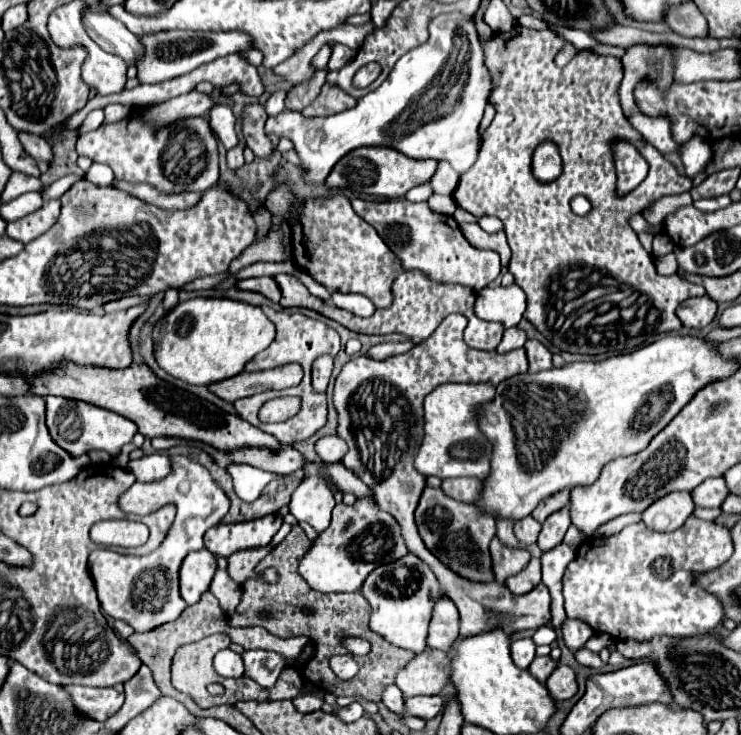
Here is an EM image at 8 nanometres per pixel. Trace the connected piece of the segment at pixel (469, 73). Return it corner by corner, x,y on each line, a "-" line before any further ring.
461,13
439,15
429,23
429,41
417,49
405,53
387,75
387,79
371,93
361,97
355,107
329,115
329,117
303,117
299,111
281,111
277,117
269,117
265,123
267,134
287,137
301,161
305,183
325,183
333,165
357,147
393,147
411,159
447,159
453,169
463,175
477,159
477,127
487,105
491,91
489,71
483,65
483,51
477,41
477,31
471,19

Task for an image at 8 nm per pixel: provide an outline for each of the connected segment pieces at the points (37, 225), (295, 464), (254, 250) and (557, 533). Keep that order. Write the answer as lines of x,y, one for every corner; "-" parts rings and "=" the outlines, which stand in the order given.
45,201
47,205
41,207
41,211
35,211
33,215
25,215
17,221
7,223
5,235
11,239
17,239
21,243
29,243
33,237
39,237
41,233
49,231
57,217
59,217
59,201
=
203,445
203,449
207,449
207,453
217,461
219,467
227,467
231,463
249,463
263,471
283,475
283,473
293,473
293,471
305,469
309,465
309,461
305,461
303,455
293,447
281,449
279,453
271,453
267,449
241,449
241,451
233,451
233,453
221,453
209,445
=
277,227
271,229
269,237
257,245
251,245
247,247
229,267
231,273
237,273
241,267
247,267
251,263
257,263
257,261
285,261
285,255
283,255
283,249
281,249
281,235
277,233
=
563,507
561,511
557,511
555,515
551,515
545,523
543,529
539,533
537,545
541,547
541,551
549,551
553,547
557,547
563,541
565,531
569,529
571,519
569,519
569,507

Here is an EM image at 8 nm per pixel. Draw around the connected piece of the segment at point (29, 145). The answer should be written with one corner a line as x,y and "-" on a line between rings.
21,131
19,133
19,139
21,139
21,143
23,143
23,147
25,147
25,151
35,159
35,161
45,161
45,163
53,163
53,149
51,149
51,145
43,139
43,137
39,137
39,135
29,135
29,133
25,133
25,131

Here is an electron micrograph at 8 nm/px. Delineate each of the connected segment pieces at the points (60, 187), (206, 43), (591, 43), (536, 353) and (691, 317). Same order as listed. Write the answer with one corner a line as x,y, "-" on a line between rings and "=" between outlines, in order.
69,175
69,177
58,179
45,188
42,192
42,196
48,196
48,198
51,199
58,199
69,189
69,187
71,187
71,185
73,185
73,183
75,183
75,181
80,179
82,178
77,175
=
163,31
155,35
141,37
145,45
145,57
137,63
141,83
163,83
173,77
185,75
203,63
237,53
241,49
251,49
251,39
245,33
199,33
199,31
=
551,27
555,31
559,31
565,39
569,39
577,49
589,49
589,47
595,47
599,45
597,39
593,39
589,33
583,33
583,31
577,31
577,29
559,29
559,27
=
527,339
525,351
527,351
527,357
529,357
529,371
531,373
539,373
543,369
553,367
551,351
543,343
539,343
537,339
=
707,295
691,297
677,309
677,317
681,319
681,323
691,329
707,327
715,319
715,315
717,315
717,303

